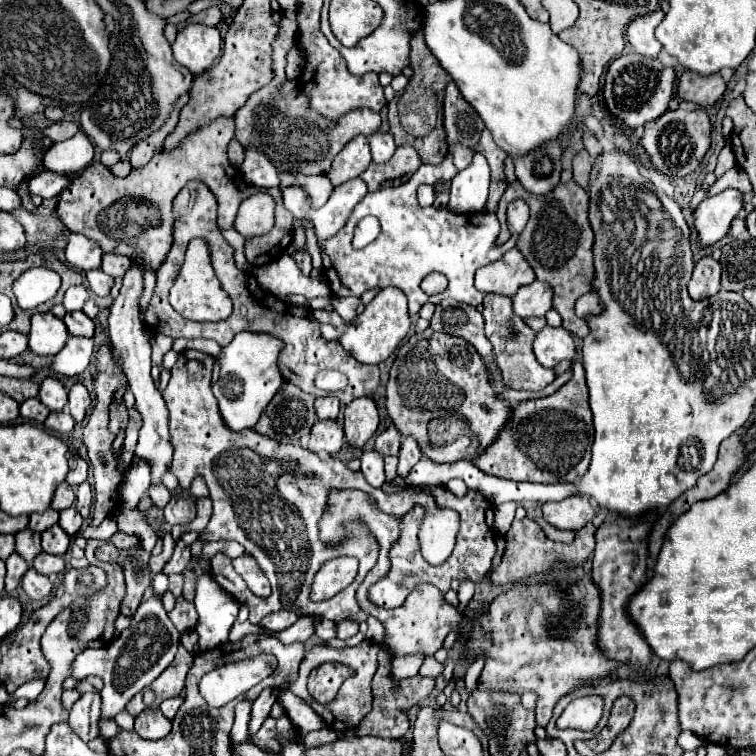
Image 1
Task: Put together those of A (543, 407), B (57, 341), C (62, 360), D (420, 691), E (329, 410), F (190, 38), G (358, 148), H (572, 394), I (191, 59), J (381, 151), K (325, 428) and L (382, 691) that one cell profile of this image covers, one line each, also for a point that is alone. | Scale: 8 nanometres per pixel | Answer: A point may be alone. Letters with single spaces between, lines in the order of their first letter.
A H
B
C
D L
E
F I
G
J
K

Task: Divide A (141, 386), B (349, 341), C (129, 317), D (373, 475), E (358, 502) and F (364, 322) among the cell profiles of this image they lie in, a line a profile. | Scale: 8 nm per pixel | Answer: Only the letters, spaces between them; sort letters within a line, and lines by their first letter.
A C
B F
D
E

